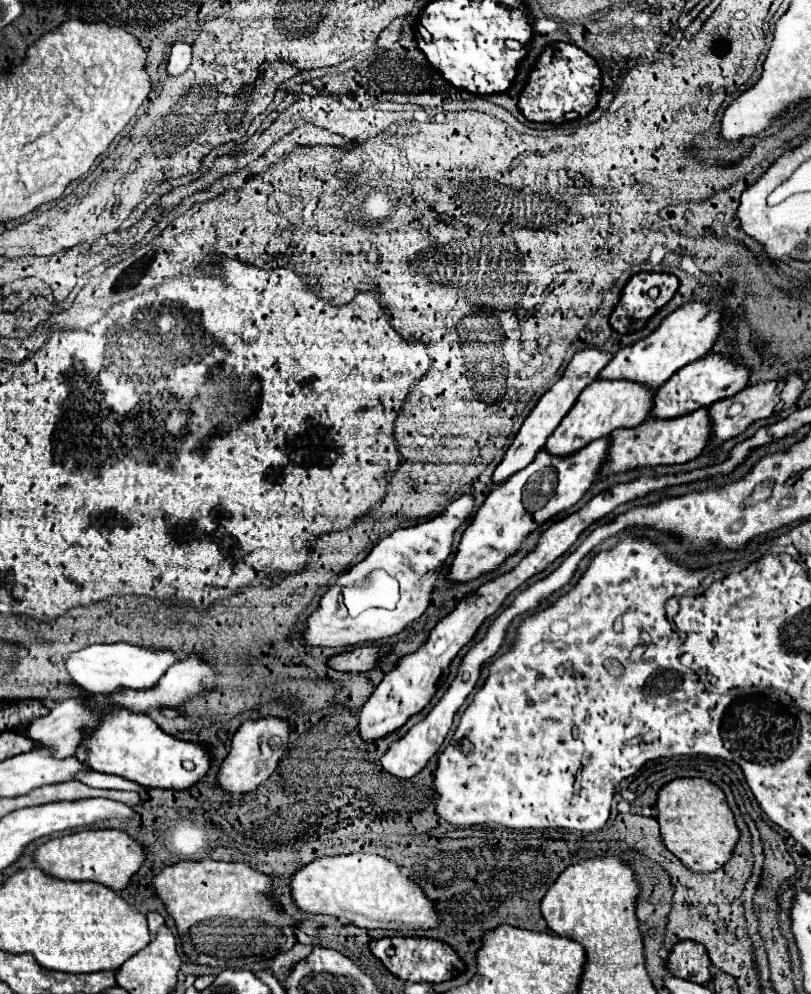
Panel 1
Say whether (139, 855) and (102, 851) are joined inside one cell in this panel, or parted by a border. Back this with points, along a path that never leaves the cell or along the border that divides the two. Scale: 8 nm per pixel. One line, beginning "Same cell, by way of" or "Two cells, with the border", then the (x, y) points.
Same cell, by way of (121, 852)

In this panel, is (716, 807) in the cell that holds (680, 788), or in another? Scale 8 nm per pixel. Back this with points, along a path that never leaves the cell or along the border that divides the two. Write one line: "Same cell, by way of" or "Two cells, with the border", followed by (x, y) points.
Same cell, by way of (698, 805)

